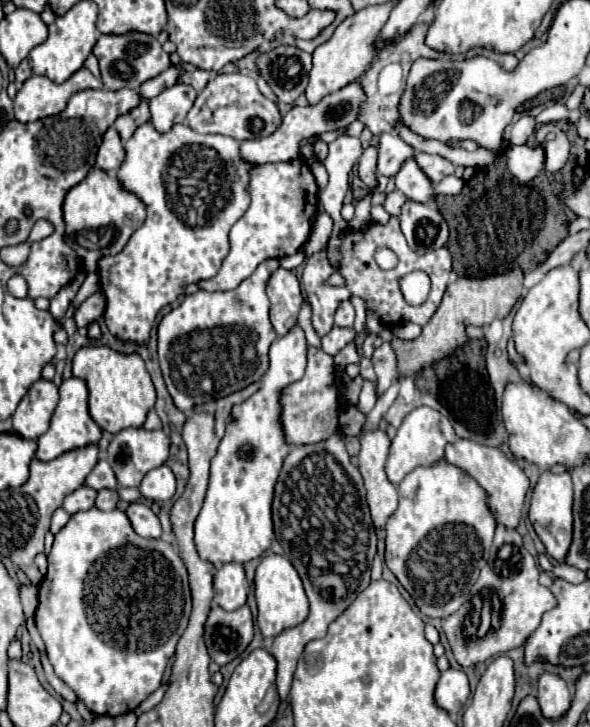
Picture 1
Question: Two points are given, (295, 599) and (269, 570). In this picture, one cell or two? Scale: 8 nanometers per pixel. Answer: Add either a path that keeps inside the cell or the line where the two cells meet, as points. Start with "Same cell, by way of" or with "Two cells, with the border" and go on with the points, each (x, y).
Same cell, by way of (277, 572), (270, 568)

